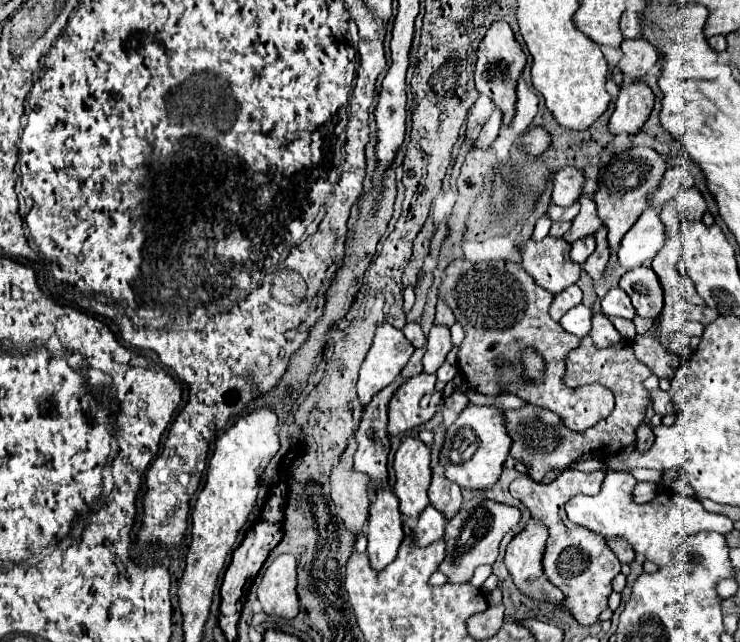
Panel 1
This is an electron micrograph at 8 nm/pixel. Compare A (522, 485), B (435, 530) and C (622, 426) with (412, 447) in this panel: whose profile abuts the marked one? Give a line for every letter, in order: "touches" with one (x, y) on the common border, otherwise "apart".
A: apart
B: touches (422, 511)
C: apart

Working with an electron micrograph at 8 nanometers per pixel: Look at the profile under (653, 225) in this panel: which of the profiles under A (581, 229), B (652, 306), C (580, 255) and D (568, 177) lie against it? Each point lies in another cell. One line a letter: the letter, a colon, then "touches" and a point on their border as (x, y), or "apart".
A: apart
B: touches (636, 267)
C: apart
D: apart

